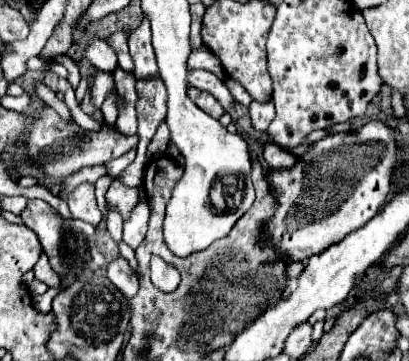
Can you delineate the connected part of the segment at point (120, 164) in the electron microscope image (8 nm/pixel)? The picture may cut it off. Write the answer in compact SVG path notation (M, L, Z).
M132 149L125 153L124 155L120 156L115 160L109 161L106 165L108 167L109 175L111 177L116 177L120 172L122 172L136 157L136 149Z

